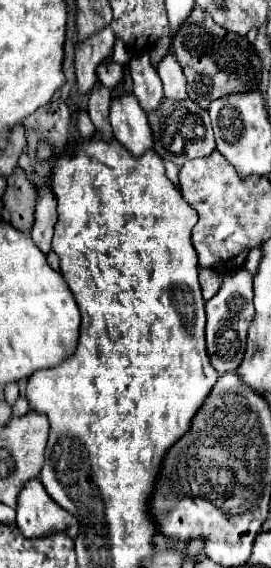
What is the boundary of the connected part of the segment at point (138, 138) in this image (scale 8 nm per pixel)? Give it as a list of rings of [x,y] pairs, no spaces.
[[[120,95],[110,105],[110,125],[114,137],[134,155],[142,155],[152,147],[152,131],[148,117],[134,95]]]

